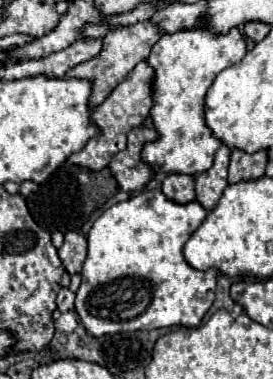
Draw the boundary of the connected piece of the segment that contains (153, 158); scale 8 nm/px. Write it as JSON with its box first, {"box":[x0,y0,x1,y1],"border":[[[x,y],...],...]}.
{"box":[141,29,247,177],"border":[[[207,29],[179,31],[163,35],[151,49],[147,63],[153,67],[153,107],[151,119],[155,131],[161,135],[155,141],[143,145],[141,159],[155,173],[189,173],[191,177],[203,173],[213,165],[213,155],[221,143],[211,135],[203,121],[205,93],[213,79],[227,67],[239,63],[247,53],[245,37],[239,29],[231,29],[227,35],[211,35]]]}

